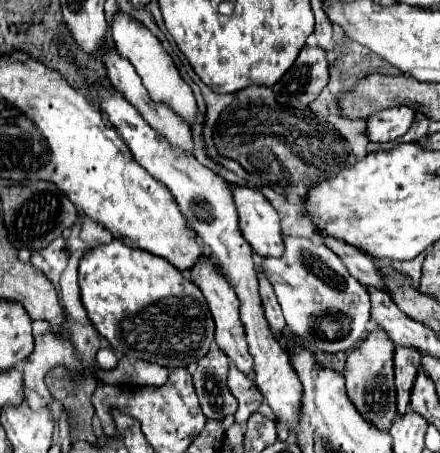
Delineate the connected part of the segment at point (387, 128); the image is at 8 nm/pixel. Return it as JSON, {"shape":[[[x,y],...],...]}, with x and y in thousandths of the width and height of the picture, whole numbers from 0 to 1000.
{"shape":[[[900,234],[900,238],[877,238],[877,243],[864,243],[855,252],[845,252],[836,260],[836,305],[845,313],[891,313],[909,300],[918,300],[927,291],[927,278],[936,278],[945,269],[945,243],[941,238],[927,238],[927,234]]]}

